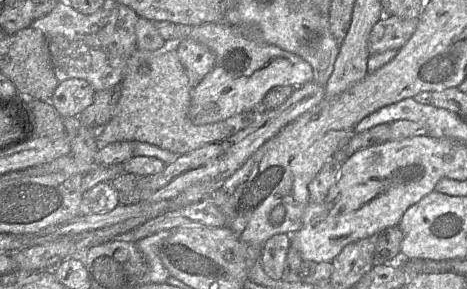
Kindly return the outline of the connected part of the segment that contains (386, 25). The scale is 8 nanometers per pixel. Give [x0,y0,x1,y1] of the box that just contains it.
[368,16,418,55]

